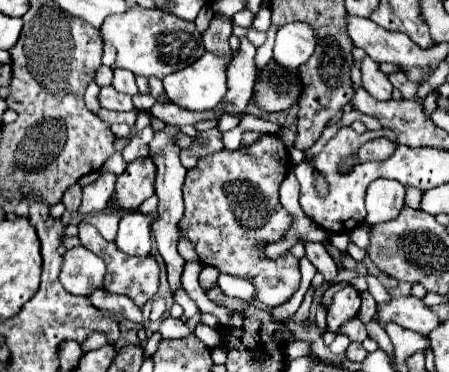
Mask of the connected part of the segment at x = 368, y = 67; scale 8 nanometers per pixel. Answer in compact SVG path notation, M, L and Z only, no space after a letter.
M365 56L361 62L361 72L363 72L363 88L377 100L389 100L391 98L391 82L387 78L387 74L383 74L379 70L379 64L375 60L369 60L369 56Z

